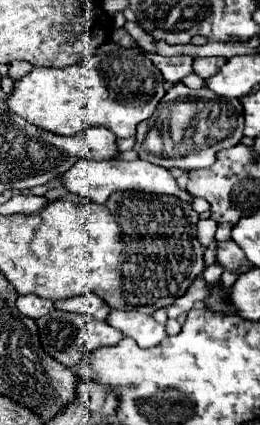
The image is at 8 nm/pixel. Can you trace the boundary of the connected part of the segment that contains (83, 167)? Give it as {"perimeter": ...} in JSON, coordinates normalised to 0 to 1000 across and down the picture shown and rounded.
{"perimeter":[[[323,372],[323,376],[292,381],[292,391],[277,391],[262,405],[246,405],[231,414],[231,424],[238,424],[238,438],[262,452],[308,456],[308,461],[323,461],[331,471],[346,471],[362,480],[400,480],[415,471],[415,461],[431,452],[454,452],[454,447],[538,447],[538,452],[592,452],[592,456],[669,456],[685,466],[708,466],[715,475],[738,471],[738,461],[723,452],[708,452],[708,447],[692,447],[677,438],[669,414],[638,395],[600,391],[585,381],[562,381],[562,376],[538,376],[538,372],[515,376],[515,381]]]}

